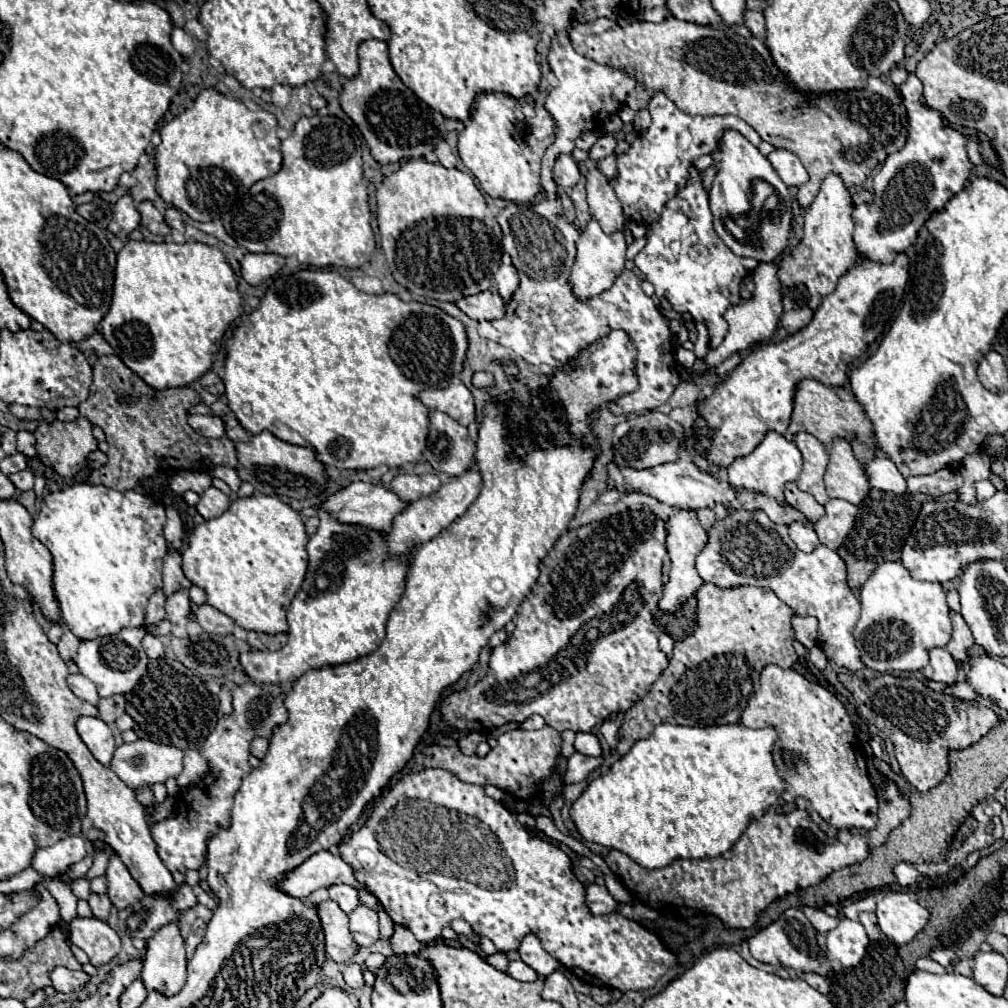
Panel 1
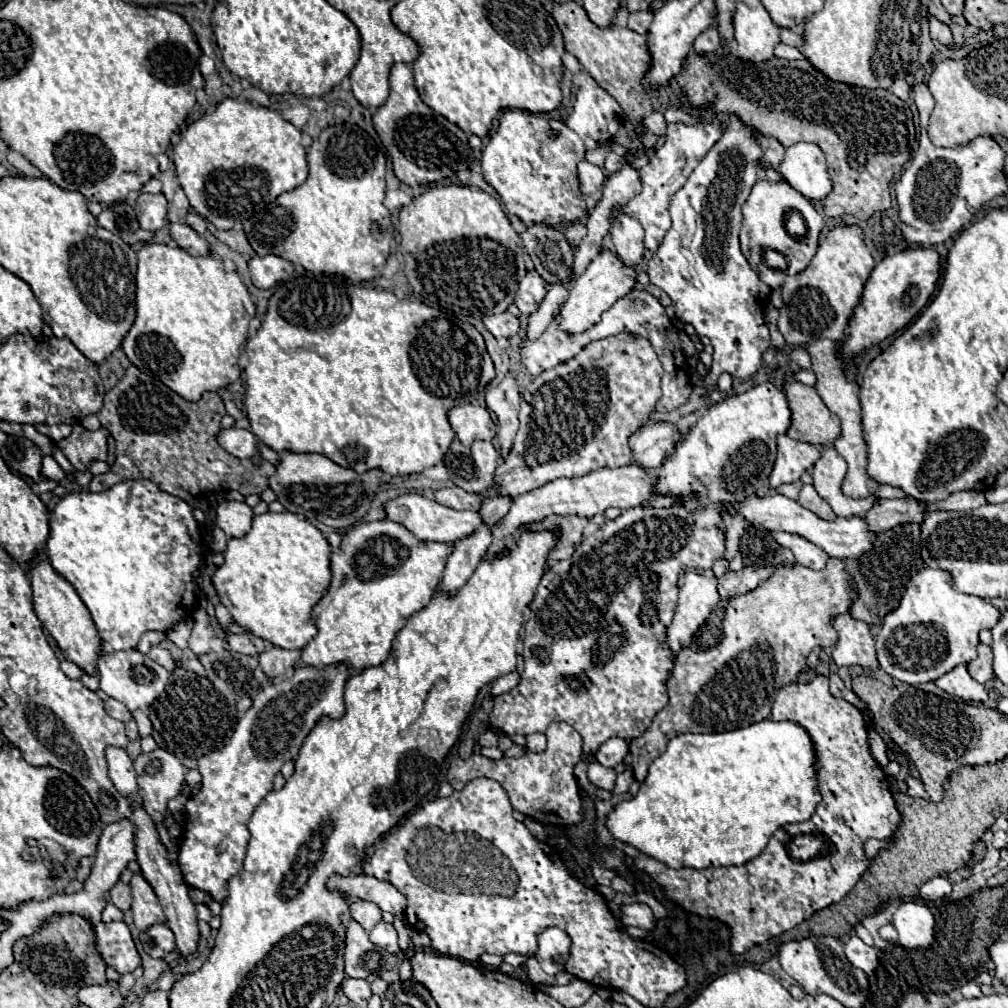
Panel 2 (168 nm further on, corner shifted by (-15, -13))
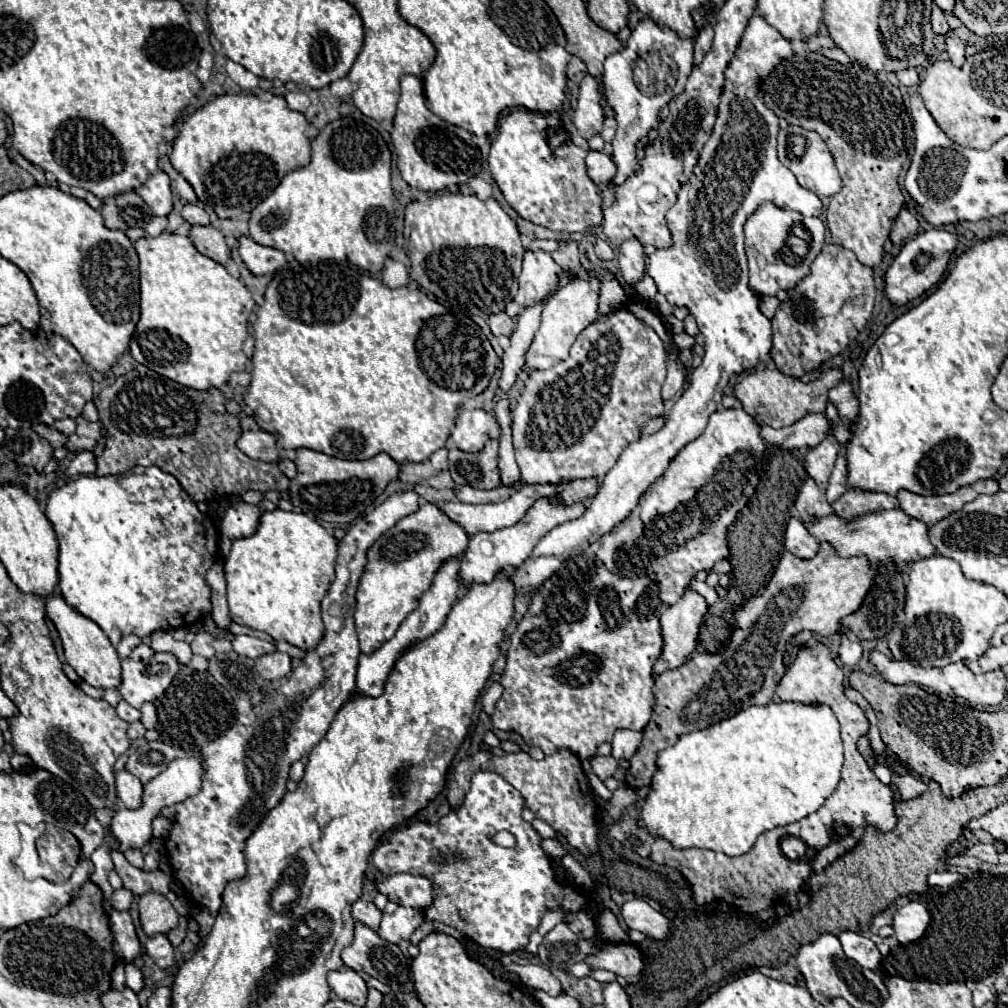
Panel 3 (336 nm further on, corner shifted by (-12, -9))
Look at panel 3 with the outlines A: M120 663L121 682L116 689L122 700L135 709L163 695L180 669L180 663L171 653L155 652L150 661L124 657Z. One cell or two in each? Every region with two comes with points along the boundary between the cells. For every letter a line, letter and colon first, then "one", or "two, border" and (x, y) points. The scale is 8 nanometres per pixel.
A: one

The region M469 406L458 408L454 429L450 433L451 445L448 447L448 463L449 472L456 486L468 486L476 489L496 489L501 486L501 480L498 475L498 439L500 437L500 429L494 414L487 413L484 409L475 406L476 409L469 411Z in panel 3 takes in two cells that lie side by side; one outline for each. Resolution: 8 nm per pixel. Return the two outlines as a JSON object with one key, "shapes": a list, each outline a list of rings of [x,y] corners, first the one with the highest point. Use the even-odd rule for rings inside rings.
{"shapes":[[[[469,406],[458,408],[454,429],[450,433],[450,441],[463,451],[476,453],[476,451],[481,451],[488,439],[498,440],[500,429],[494,414],[487,413],[487,411],[478,406],[475,406],[476,409],[471,409],[471,411],[469,411],[469,408]]],[[[488,439],[476,453],[463,451],[451,444],[448,453],[448,470],[456,486],[486,490],[501,486],[497,464],[498,440]]]]}

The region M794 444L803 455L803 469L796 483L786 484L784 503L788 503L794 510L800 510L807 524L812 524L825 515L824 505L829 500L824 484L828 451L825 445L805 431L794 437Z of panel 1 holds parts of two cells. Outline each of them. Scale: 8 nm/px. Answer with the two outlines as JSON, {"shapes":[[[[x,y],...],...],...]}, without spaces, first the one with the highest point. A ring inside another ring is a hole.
{"shapes":[[[[805,431],[794,437],[794,444],[803,455],[803,469],[796,482],[799,490],[813,495],[819,504],[827,504],[829,495],[824,484],[829,459],[827,447]]],[[[796,483],[786,484],[784,497],[784,503],[788,503],[794,510],[800,510],[807,519],[807,524],[818,522],[825,515],[824,505],[819,504],[813,495],[799,490]]]]}

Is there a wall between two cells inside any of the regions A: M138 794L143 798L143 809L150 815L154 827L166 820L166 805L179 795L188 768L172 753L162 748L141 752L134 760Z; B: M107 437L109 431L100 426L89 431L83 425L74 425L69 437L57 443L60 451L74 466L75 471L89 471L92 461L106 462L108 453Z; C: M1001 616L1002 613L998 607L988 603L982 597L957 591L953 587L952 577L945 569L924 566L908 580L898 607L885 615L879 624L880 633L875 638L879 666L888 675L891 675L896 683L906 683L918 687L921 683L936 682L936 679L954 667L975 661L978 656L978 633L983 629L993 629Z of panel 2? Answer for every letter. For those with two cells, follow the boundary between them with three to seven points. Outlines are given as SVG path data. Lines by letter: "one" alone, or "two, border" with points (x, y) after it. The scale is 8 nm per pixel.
A: one
B: one
C: one

